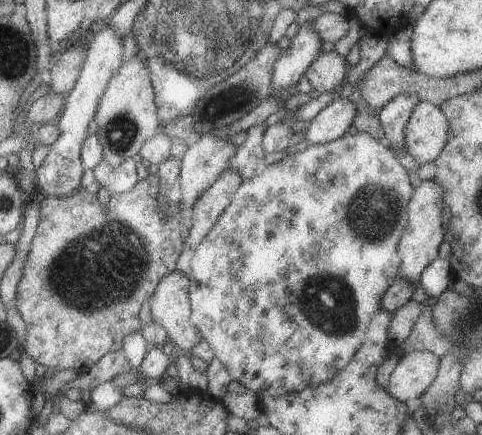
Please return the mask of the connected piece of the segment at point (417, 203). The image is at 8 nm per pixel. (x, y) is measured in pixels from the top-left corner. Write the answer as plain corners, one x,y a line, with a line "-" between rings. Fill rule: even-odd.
432,178
417,182
406,207
408,225
397,245
401,259
399,275
412,283
416,283
426,265
437,258
438,246
443,242
442,221
440,220
443,207
443,189
439,183

